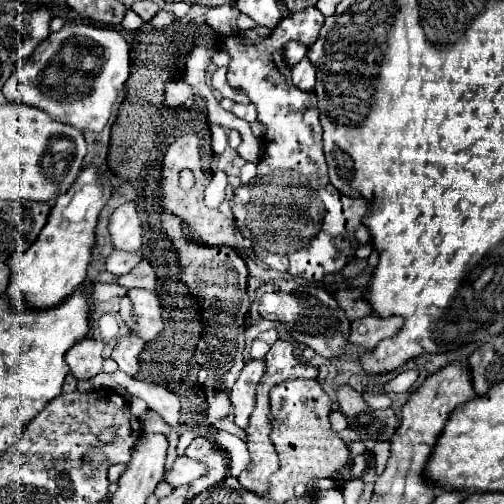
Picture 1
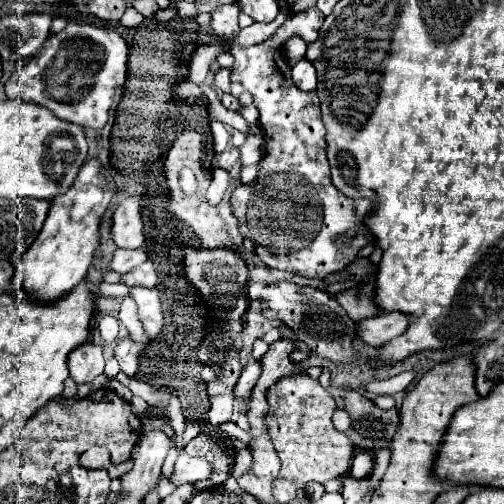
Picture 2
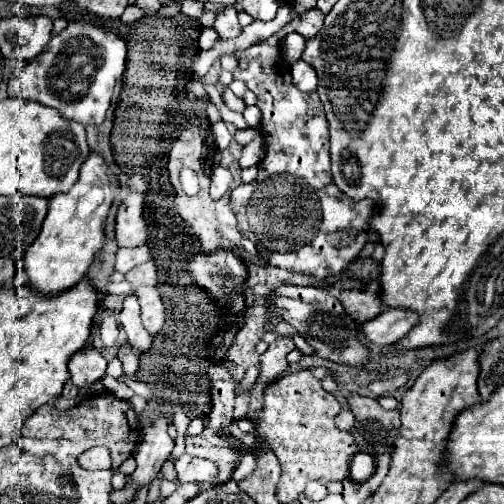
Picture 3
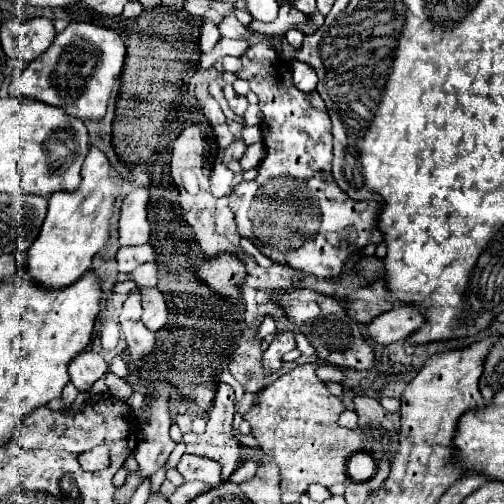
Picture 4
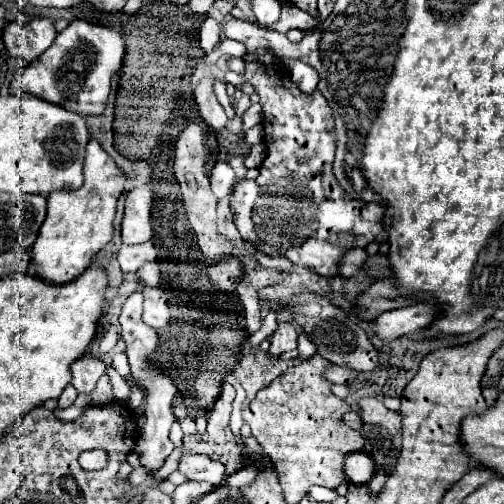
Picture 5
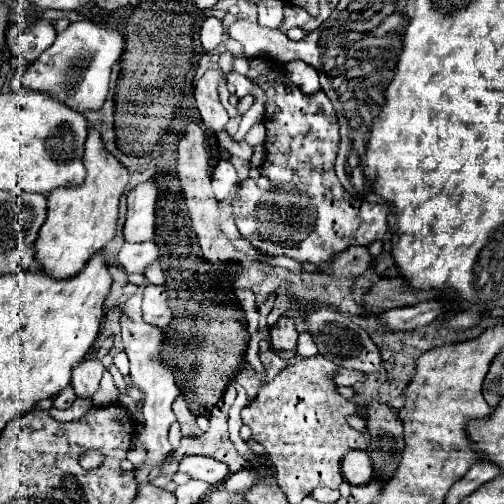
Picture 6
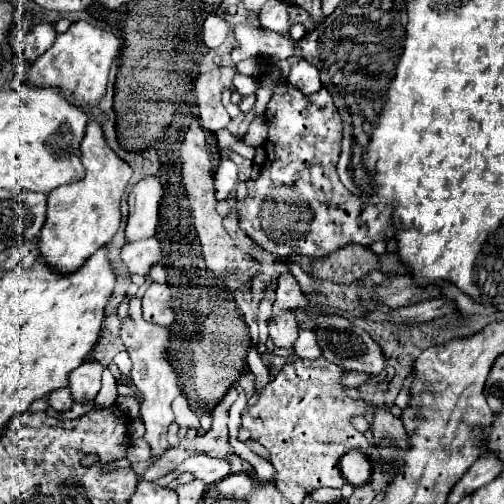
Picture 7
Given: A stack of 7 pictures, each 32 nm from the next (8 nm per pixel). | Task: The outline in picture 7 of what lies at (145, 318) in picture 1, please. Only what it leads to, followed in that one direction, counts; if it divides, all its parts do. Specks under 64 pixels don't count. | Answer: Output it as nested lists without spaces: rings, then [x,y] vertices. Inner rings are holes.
[[[152,284],[142,298],[144,318],[148,322],[171,326],[175,320],[175,313],[170,306],[171,298],[172,286],[170,284]]]

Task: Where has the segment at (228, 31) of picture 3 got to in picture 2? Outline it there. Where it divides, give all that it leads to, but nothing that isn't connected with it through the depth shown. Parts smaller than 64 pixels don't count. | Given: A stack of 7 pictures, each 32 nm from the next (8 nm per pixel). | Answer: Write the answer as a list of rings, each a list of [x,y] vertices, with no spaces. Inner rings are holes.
[[[236,4],[220,6],[210,14],[212,14],[214,32],[220,40],[230,40],[230,38],[238,36],[240,26],[238,26],[238,8],[236,8]]]

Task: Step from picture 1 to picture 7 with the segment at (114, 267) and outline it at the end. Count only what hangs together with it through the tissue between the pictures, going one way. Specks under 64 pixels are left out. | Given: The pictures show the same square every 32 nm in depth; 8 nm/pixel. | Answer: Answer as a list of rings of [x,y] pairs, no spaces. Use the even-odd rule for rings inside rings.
[[[152,236],[152,238],[146,238],[146,240],[124,244],[122,260],[126,262],[130,274],[148,276],[152,266],[162,260],[160,240],[156,236]]]

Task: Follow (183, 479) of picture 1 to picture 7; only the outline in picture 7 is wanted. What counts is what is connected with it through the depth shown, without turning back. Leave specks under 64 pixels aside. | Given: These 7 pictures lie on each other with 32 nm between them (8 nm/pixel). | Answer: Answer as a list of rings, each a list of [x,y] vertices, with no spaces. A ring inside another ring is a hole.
[[[194,455],[182,462],[176,472],[170,474],[171,480],[182,473],[189,472],[206,484],[214,484],[220,478],[231,474],[230,460],[210,458],[207,455]]]

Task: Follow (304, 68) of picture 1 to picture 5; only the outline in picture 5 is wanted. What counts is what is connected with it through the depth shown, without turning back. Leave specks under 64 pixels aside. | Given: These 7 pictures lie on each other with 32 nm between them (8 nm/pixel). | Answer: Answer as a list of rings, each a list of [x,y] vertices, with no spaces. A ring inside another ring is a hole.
[[[300,60],[290,62],[290,78],[306,94],[316,92],[316,88],[318,88],[318,72]]]

